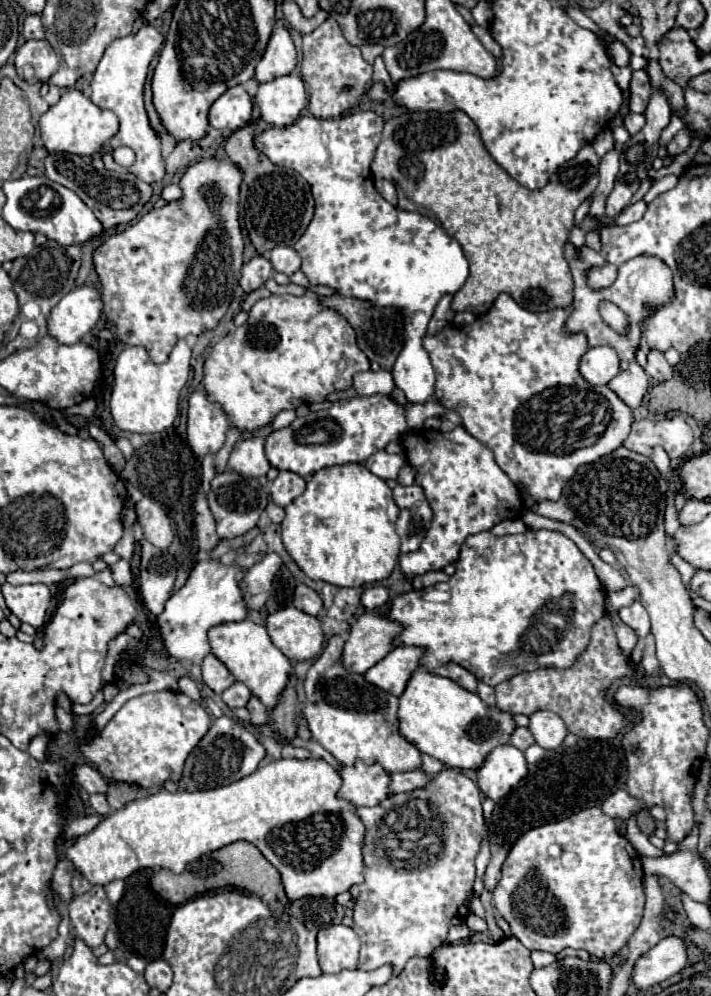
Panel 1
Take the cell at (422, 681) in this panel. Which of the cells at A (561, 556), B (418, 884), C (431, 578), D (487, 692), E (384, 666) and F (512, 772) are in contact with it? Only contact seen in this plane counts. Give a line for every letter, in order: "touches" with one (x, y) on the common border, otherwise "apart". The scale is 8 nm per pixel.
A: touches (425, 669)
B: touches (457, 768)
C: apart
D: touches (484, 701)
E: touches (407, 681)
F: touches (488, 753)

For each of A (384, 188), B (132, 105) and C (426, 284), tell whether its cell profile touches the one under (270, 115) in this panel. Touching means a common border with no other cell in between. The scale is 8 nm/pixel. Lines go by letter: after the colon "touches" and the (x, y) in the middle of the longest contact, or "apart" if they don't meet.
A: apart
B: apart
C: touches (285, 125)

